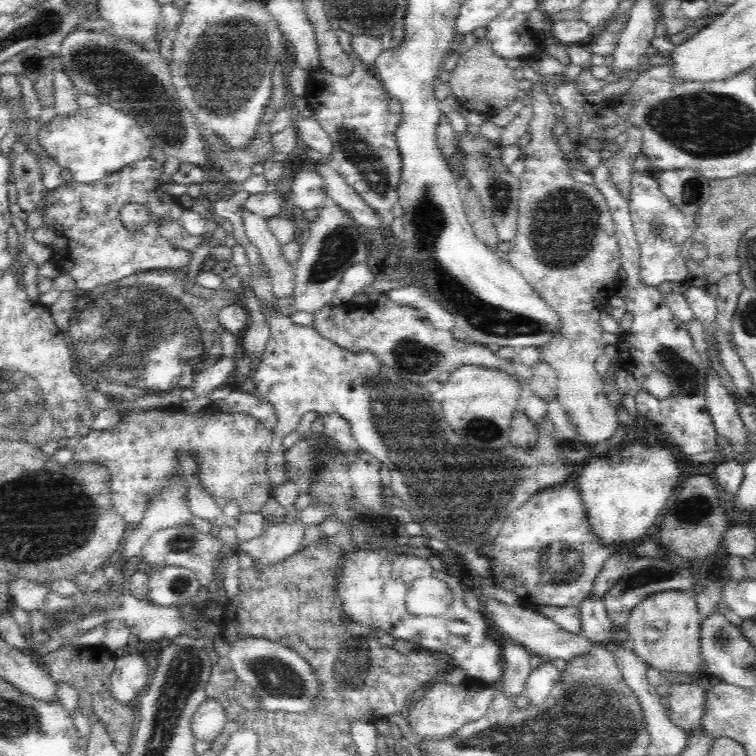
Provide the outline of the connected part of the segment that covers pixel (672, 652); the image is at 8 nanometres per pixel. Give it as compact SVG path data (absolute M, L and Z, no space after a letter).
M666 590L640 600L628 615L626 629L632 642L632 651L650 669L660 673L670 671L695 675L702 673L704 666L699 631L702 621L697 602L689 591Z

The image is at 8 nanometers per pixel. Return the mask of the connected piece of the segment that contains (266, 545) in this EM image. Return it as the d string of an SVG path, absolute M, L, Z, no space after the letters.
M291 506L287 509L287 513L281 517L281 521L275 525L266 526L260 536L246 542L237 543L237 551L244 551L252 556L252 559L260 565L268 566L274 563L282 562L286 558L290 558L301 550L302 537L306 532L306 526L298 519L300 511Z

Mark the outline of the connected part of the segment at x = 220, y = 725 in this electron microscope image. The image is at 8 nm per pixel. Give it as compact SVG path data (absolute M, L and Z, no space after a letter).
M207 699L194 712L191 730L194 740L210 743L222 733L228 733L233 722L216 700Z

